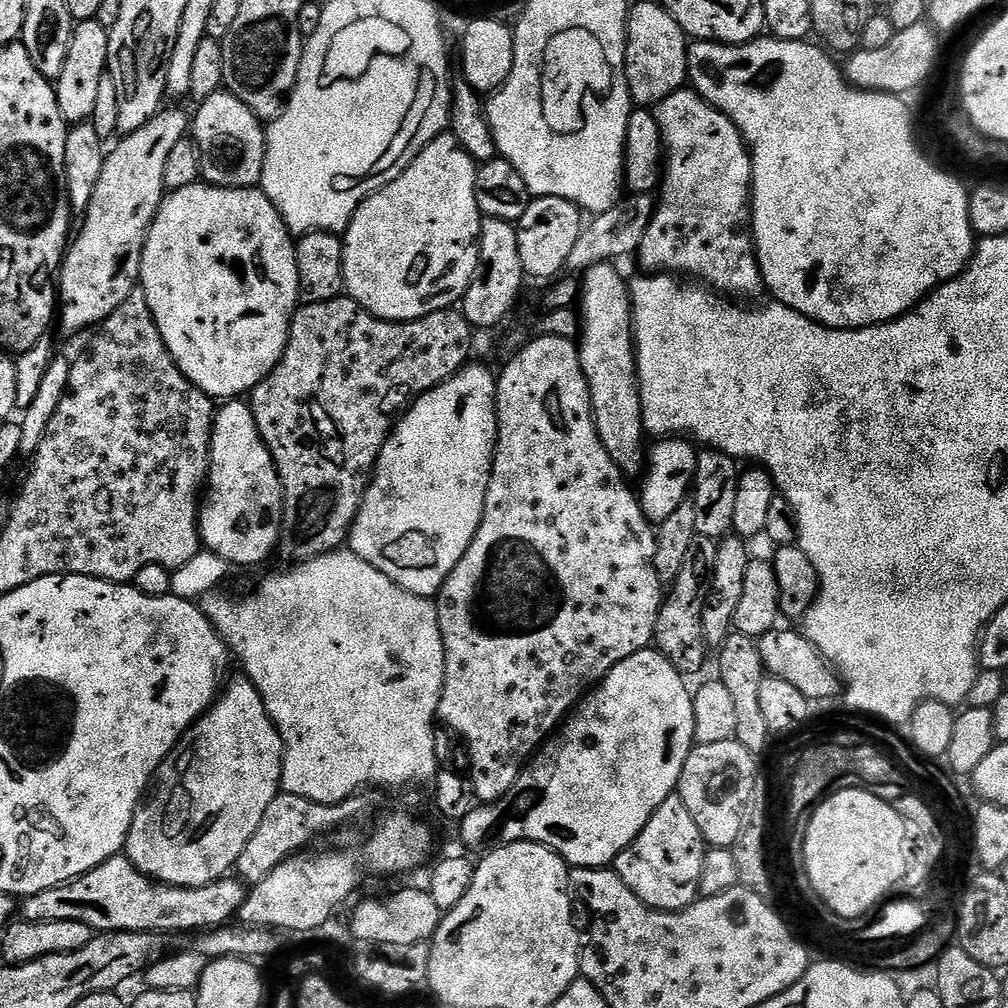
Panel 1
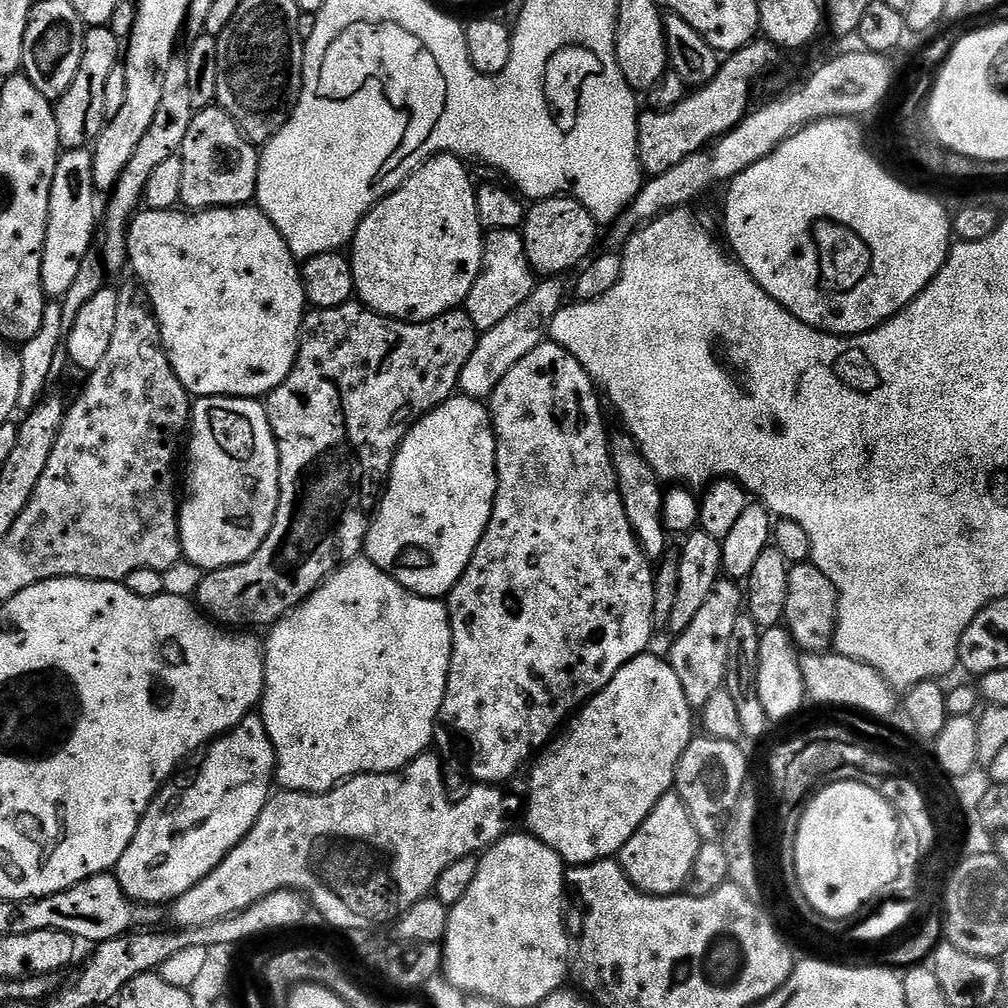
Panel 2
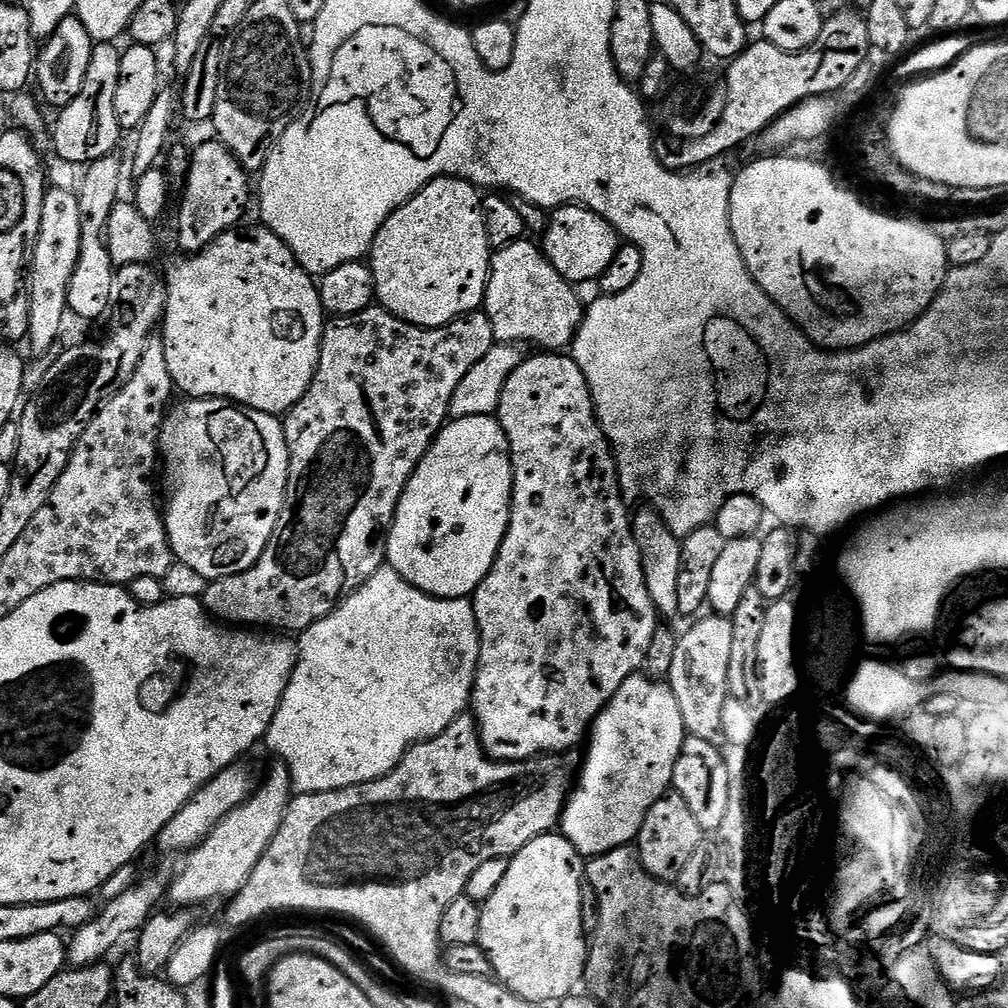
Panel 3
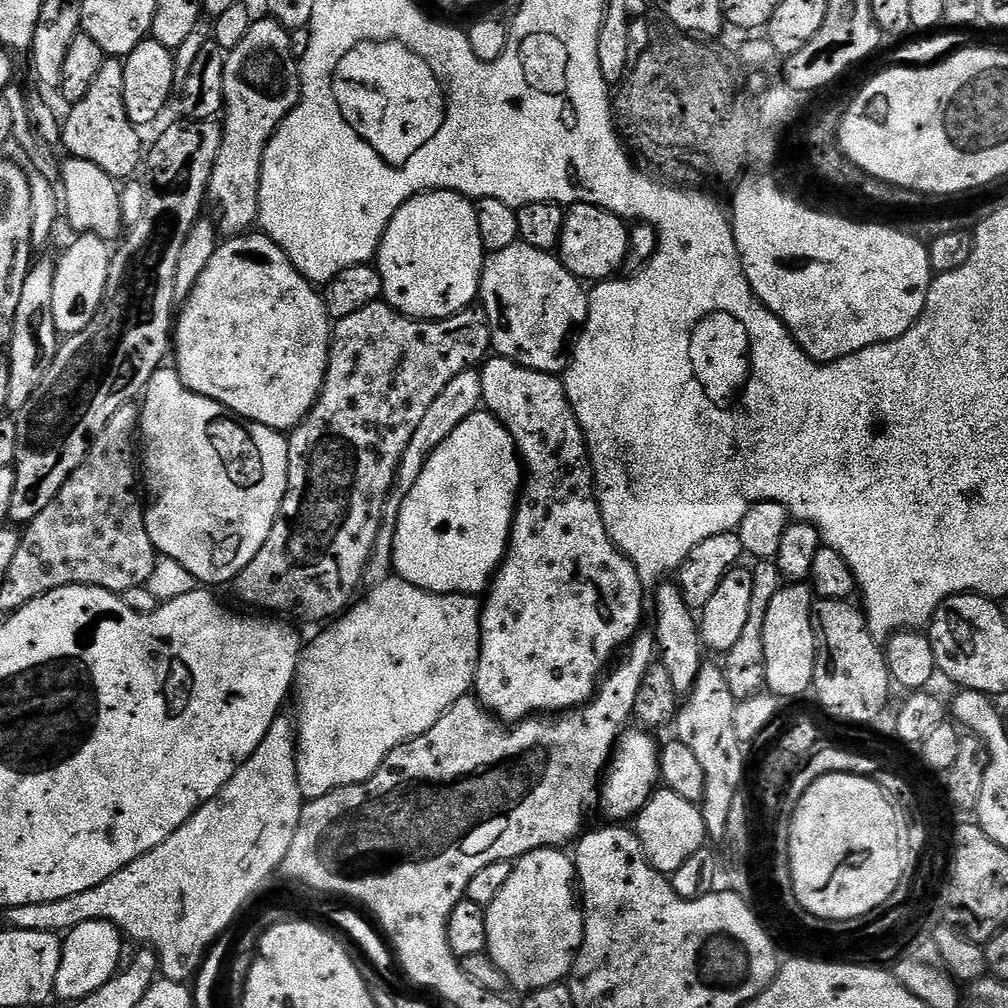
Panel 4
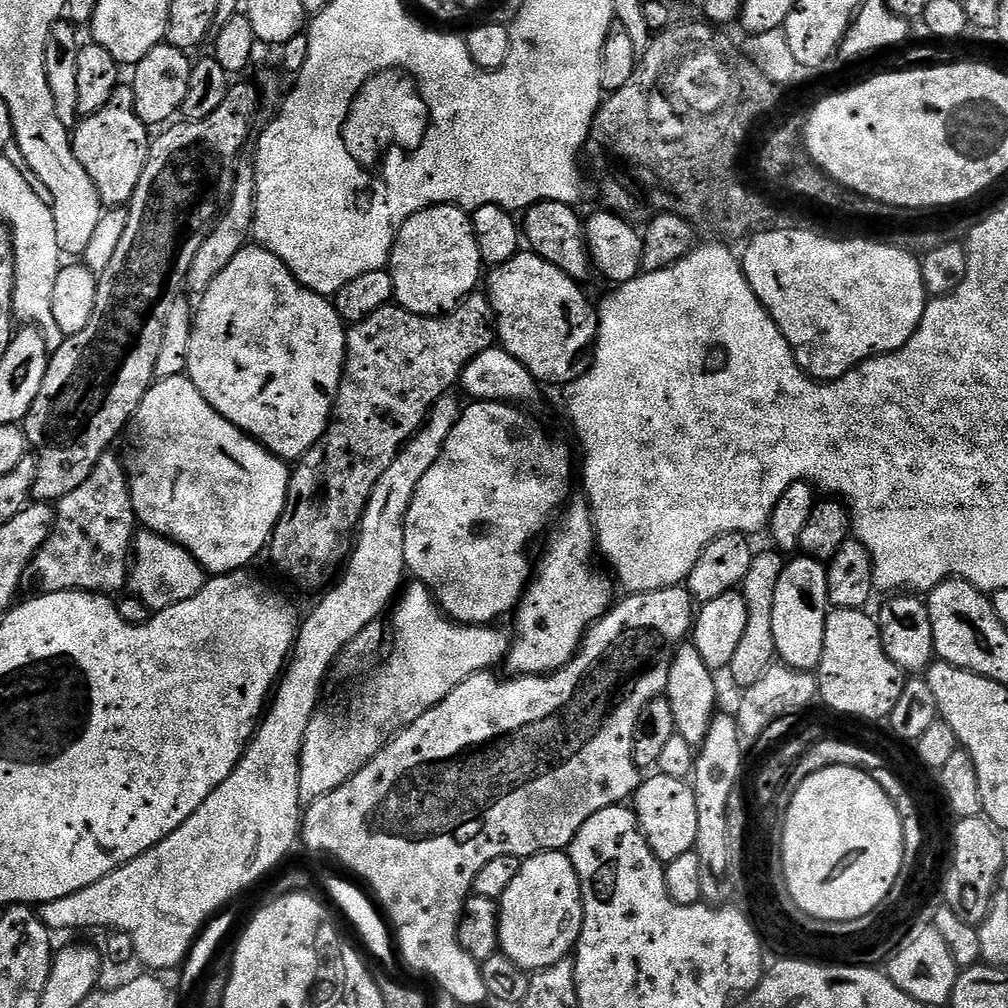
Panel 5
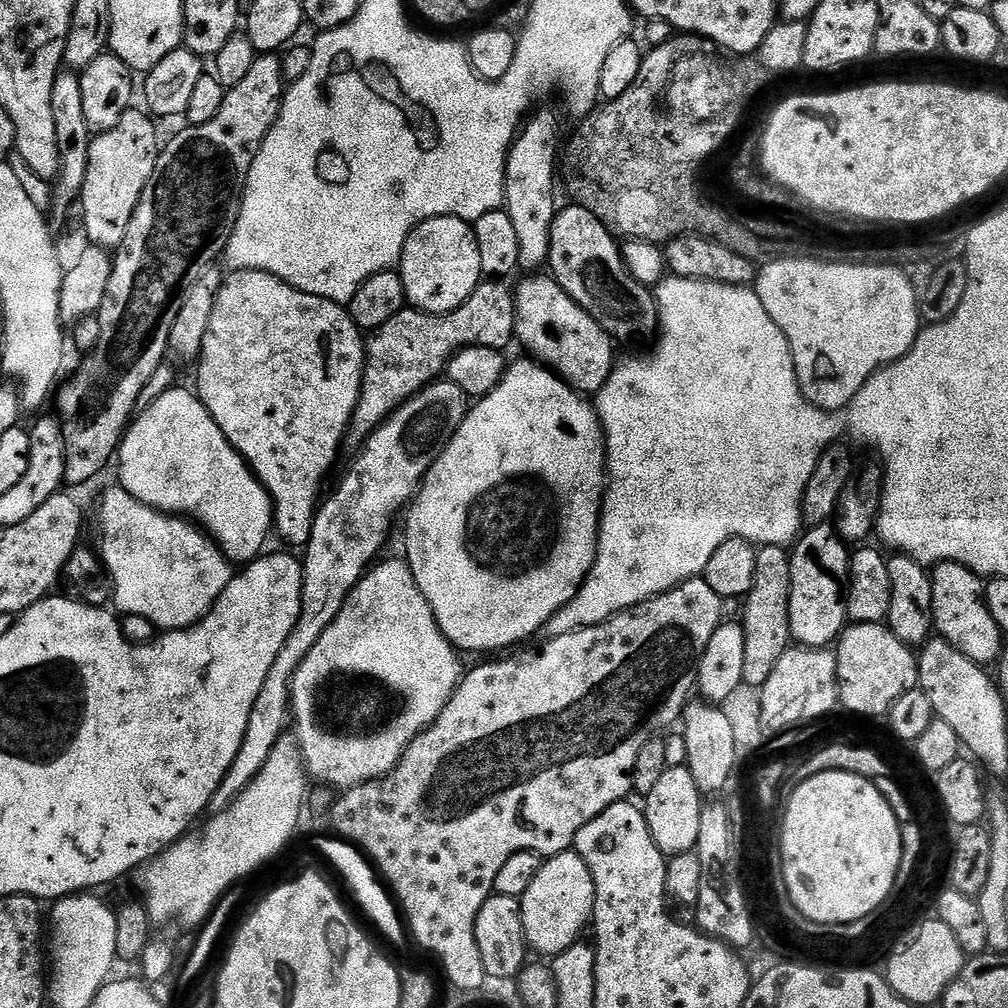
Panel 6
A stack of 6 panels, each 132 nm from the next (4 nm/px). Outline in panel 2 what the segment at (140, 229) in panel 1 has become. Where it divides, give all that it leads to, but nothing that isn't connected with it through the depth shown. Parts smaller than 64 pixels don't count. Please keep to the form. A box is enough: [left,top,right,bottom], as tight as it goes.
[102,58,194,273]

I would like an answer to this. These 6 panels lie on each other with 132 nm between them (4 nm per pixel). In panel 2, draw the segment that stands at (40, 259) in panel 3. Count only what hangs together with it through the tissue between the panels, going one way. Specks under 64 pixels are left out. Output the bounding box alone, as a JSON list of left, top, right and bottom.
[42,148,98,298]

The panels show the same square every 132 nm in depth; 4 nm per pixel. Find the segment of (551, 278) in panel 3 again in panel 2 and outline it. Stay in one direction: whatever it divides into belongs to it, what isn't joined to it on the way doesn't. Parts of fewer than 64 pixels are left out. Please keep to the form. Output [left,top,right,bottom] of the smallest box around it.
[462,230,534,333]

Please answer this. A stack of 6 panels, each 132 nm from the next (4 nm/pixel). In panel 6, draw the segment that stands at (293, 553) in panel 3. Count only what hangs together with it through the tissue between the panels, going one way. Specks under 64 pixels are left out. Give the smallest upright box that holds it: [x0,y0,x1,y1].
[346,278,516,445]

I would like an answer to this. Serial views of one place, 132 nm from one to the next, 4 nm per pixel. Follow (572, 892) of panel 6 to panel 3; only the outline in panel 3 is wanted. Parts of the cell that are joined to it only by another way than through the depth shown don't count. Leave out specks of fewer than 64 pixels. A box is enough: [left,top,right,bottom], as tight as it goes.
[478,834,582,1006]

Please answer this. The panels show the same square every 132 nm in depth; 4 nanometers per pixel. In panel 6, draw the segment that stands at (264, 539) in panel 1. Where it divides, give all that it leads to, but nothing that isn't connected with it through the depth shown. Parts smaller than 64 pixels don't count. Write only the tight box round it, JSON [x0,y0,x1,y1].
[118,386,274,562]

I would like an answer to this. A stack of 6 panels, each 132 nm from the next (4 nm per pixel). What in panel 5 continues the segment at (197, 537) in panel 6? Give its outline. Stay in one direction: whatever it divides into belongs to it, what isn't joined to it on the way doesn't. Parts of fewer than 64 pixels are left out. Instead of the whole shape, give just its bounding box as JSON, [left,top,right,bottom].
[128,530,206,610]

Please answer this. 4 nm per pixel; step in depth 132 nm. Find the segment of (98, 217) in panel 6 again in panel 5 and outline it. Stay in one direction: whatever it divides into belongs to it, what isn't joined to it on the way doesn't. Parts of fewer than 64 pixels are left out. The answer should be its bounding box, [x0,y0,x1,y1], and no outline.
[71,86,150,208]

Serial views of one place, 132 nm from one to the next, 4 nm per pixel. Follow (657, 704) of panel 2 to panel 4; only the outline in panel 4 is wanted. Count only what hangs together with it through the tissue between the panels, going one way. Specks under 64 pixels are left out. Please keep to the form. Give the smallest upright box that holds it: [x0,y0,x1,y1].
[598,726,660,821]

